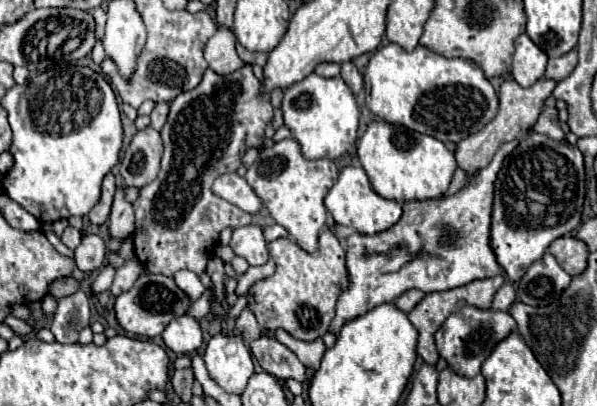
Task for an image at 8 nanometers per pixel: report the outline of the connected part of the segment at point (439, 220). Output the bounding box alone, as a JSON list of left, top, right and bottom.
[328,140,520,336]

